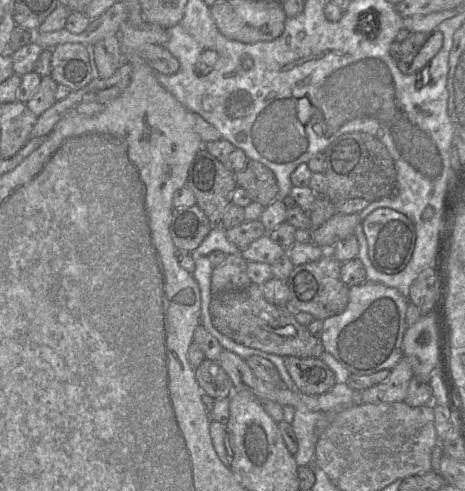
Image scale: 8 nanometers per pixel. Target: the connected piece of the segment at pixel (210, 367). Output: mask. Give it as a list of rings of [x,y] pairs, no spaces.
[[[204,359],[195,368],[195,377],[200,388],[214,399],[229,398],[233,383],[217,360]]]

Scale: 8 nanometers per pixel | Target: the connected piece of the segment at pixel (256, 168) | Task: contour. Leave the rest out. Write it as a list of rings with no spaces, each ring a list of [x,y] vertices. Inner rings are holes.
[[[248,160],[245,166],[235,173],[237,186],[248,192],[252,201],[263,207],[278,199],[278,182],[275,174],[267,166],[255,160]]]

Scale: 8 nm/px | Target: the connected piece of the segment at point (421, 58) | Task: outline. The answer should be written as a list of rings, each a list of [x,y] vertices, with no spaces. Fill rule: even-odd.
[[[437,29],[429,32],[427,39],[417,50],[397,61],[399,70],[405,75],[417,74],[417,77],[425,78],[422,70],[429,66],[429,62],[440,51],[442,44],[442,32]]]

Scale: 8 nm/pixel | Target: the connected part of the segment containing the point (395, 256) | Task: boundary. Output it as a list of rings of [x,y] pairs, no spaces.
[[[378,208],[362,221],[362,226],[373,267],[385,274],[396,274],[402,271],[411,259],[416,241],[412,221],[391,208]]]

